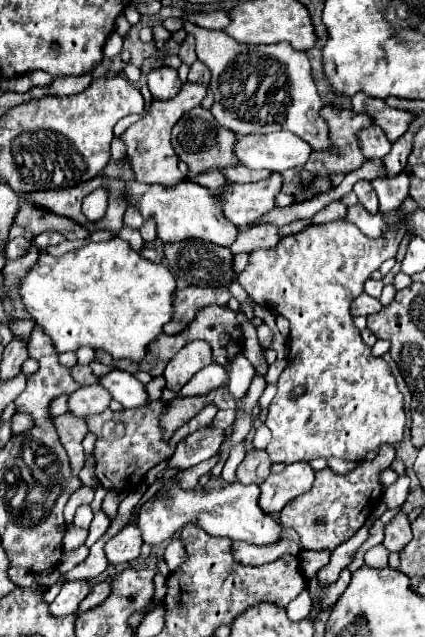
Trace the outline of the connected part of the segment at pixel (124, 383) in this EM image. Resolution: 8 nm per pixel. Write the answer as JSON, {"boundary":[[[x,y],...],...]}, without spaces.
{"boundary":[[[112,370],[102,380],[102,386],[112,390],[112,398],[118,400],[124,408],[142,408],[148,404],[148,392],[140,380],[122,370]]]}

